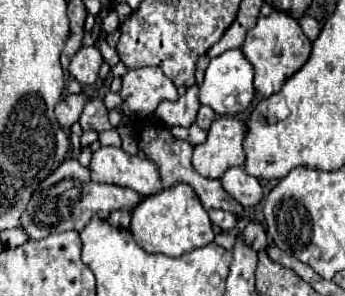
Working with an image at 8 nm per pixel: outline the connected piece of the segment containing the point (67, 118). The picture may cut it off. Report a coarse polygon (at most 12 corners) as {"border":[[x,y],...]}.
{"border":[[83,94],[65,96],[55,106],[59,124],[69,130],[85,104]]}

